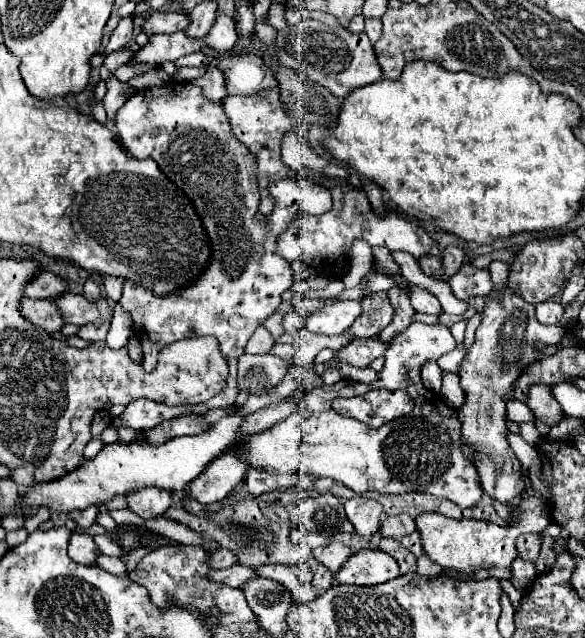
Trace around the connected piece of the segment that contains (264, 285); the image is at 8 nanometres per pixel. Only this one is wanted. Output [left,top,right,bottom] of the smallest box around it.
[111,86,331,430]

